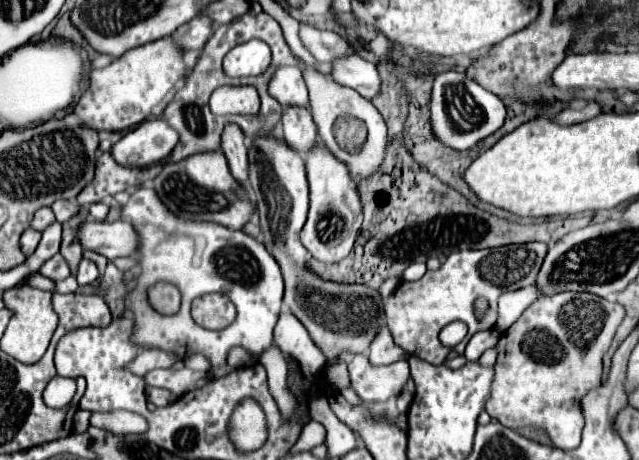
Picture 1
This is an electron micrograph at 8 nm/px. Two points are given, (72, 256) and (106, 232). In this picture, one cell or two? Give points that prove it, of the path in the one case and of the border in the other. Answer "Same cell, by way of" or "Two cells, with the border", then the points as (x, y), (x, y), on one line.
Two cells, with the border (84, 250), (81, 247), (81, 244), (78, 244), (77, 238), (75, 236), (75, 231), (78, 229), (78, 226), (84, 220), (89, 218)

